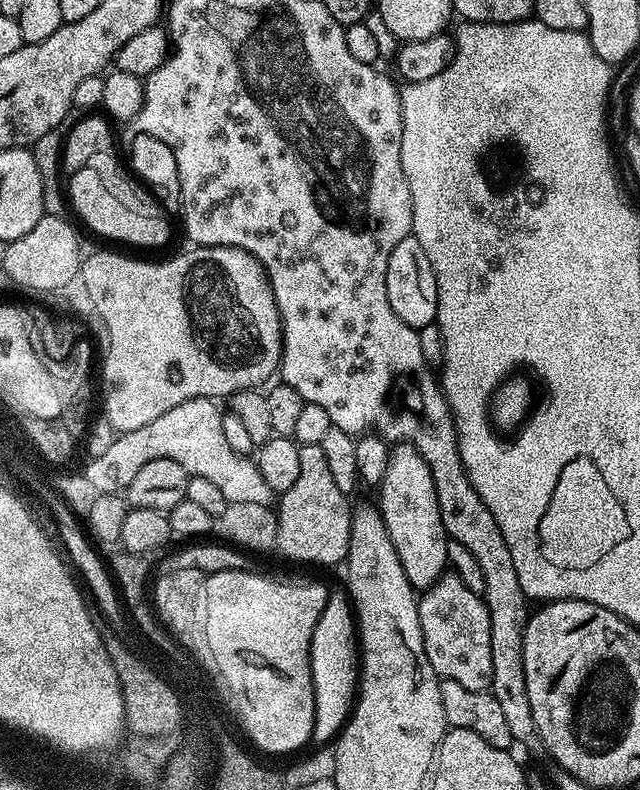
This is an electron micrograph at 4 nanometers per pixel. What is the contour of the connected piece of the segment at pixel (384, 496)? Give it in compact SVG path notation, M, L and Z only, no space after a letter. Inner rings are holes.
M396 446L388 453L386 474L378 486L380 517L384 519L390 542L398 550L398 562L406 570L406 578L417 590L429 588L439 576L445 575L448 562L448 531L442 526L438 494L430 466L412 448Z

